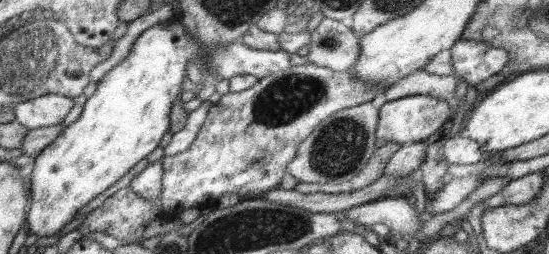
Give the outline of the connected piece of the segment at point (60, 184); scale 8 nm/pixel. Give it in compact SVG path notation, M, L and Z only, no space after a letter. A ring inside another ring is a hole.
M178 17L166 19L146 28L134 43L128 55L100 77L96 90L88 97L79 116L66 126L58 136L47 144L34 157L30 178L29 208L25 216L28 223L27 232L36 237L51 238L61 226L70 222L89 200L110 188L120 177L124 176L141 158L146 158L160 142L169 126L169 114L176 98L179 98L180 84L186 76L186 60L206 56L204 64L218 78L228 79L236 74L250 74L257 79L286 70L290 64L290 54L281 49L275 52L247 48L240 40L227 46L207 47L197 42L187 31Z

